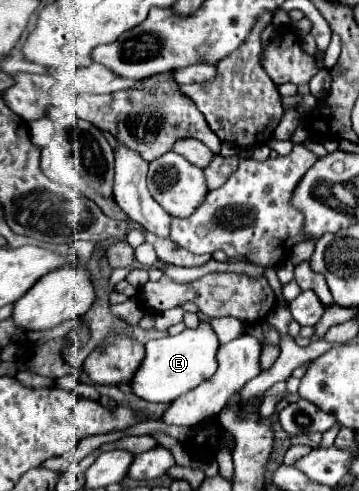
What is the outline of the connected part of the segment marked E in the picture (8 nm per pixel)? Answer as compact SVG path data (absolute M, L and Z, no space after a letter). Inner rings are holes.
M201 321L197 329L185 329L175 337L169 335L163 339L147 341L145 359L139 365L137 373L133 375L133 381L129 381L131 393L151 403L171 403L173 399L189 393L201 381L209 379L215 373L217 349L219 349L217 335L205 321Z

